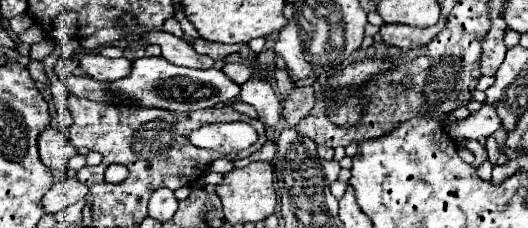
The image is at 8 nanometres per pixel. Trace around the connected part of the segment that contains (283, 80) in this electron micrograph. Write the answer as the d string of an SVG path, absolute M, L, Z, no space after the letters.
M274 67L276 69L273 70L274 78L277 82L278 91L280 95L284 98L286 96L286 90L291 90L295 85L290 80L289 74L284 69L279 69L278 67Z

